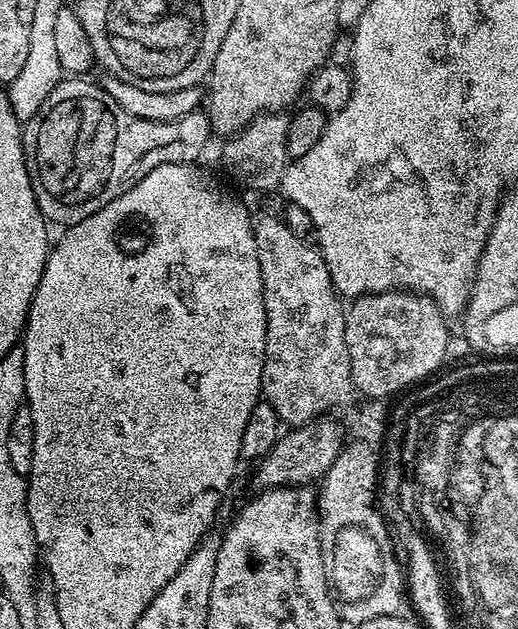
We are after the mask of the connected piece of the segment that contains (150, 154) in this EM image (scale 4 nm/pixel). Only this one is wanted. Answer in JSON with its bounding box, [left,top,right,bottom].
[22,77,213,225]

